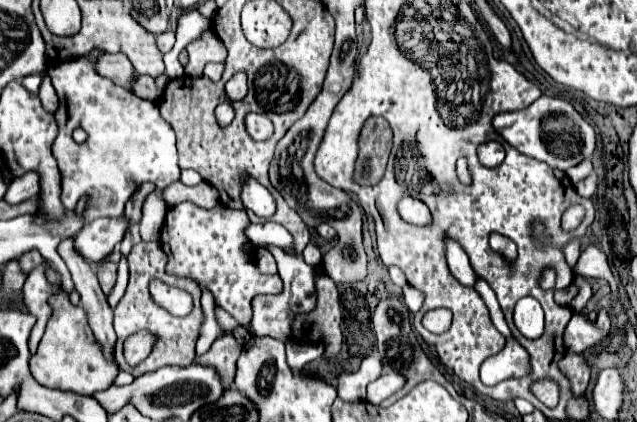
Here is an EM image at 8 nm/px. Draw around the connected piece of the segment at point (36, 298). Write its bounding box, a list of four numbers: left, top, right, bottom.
[23,270,53,354]

